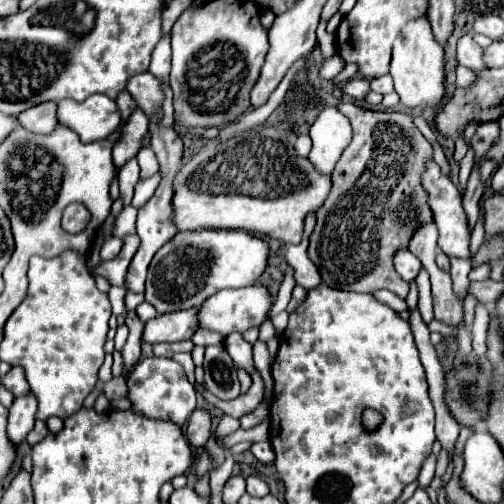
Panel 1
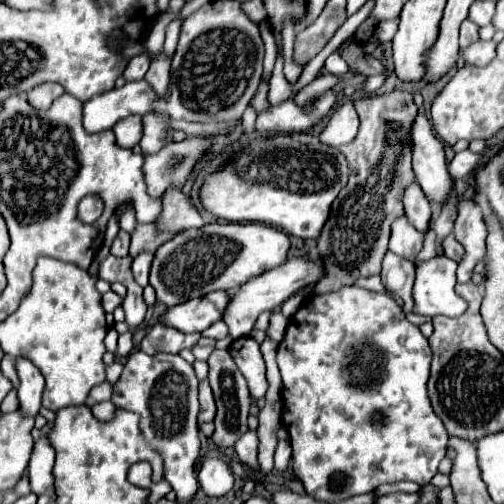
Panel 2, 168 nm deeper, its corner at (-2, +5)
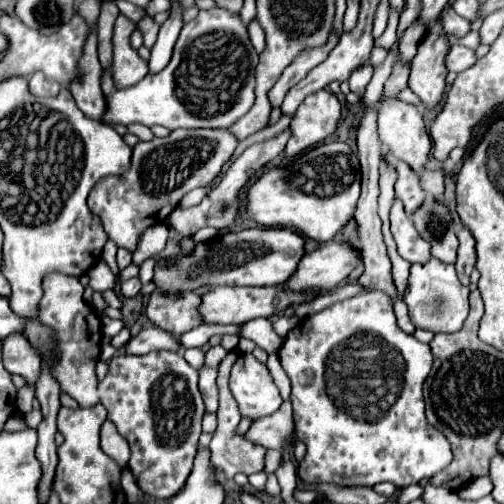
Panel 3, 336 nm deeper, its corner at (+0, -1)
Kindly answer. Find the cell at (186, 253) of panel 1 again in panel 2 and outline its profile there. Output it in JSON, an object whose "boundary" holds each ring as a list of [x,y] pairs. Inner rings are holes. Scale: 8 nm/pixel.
{"boundary":[[[206,224],[204,228],[190,228],[180,234],[176,234],[172,240],[162,244],[152,260],[150,270],[150,284],[156,290],[156,298],[164,302],[168,308],[188,302],[192,298],[202,298],[212,290],[234,290],[248,282],[250,278],[256,278],[270,268],[286,262],[290,250],[290,238],[280,232],[278,228],[264,226],[264,224]]]}

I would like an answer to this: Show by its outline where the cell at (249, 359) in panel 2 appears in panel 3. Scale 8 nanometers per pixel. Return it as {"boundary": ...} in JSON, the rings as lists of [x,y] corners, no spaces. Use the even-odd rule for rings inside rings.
{"boundary":[[[238,354],[238,360],[232,366],[230,390],[240,406],[242,416],[250,416],[252,420],[276,412],[282,404],[268,368],[252,354]]]}

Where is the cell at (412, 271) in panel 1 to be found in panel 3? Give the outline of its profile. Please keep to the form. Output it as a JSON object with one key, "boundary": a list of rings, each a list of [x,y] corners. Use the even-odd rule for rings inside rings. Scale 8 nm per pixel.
{"boundary":[[[394,200],[394,204],[392,204],[390,230],[398,244],[398,252],[404,260],[414,264],[414,262],[424,262],[428,258],[432,258],[428,242],[416,232],[414,224],[412,224],[410,216],[404,212],[400,200]]]}

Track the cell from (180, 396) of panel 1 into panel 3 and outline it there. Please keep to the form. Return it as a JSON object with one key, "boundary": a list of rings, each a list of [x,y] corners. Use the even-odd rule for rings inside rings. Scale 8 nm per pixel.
{"boundary":[[[150,352],[144,356],[120,354],[110,360],[110,370],[98,386],[100,402],[108,410],[108,418],[130,444],[130,468],[136,484],[156,500],[166,500],[180,492],[192,472],[198,452],[198,438],[202,434],[200,422],[204,416],[204,402],[198,392],[198,370],[186,364],[176,352]]]}

